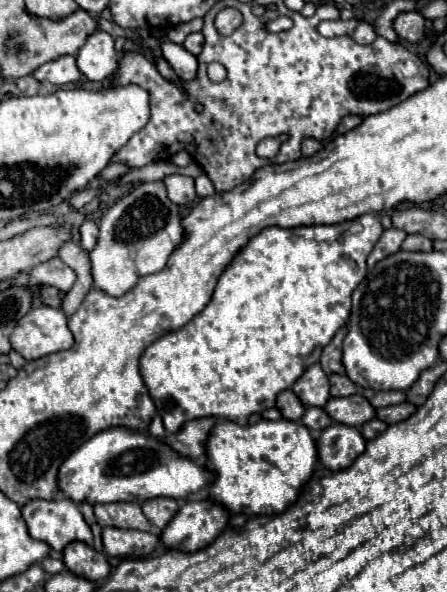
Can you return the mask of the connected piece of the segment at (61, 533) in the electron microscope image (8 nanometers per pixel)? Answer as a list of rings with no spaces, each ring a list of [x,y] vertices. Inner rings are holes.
[[[68,498],[30,500],[22,506],[22,518],[30,536],[46,542],[56,552],[76,540],[92,546],[90,526],[84,522],[78,504]]]

